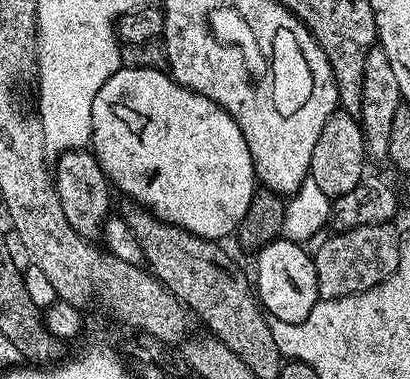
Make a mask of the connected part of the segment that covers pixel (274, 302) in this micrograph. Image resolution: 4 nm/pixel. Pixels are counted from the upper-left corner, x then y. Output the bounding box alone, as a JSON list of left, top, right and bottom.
[252,239,318,323]

